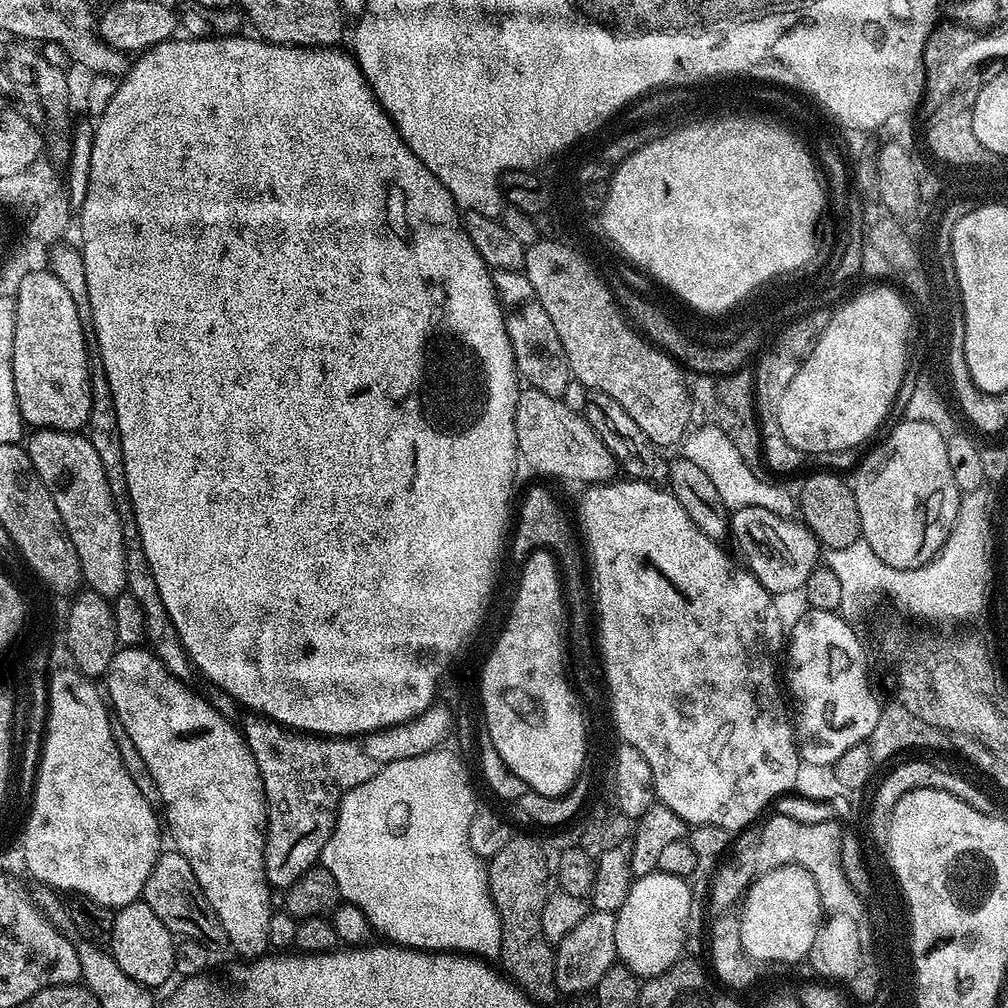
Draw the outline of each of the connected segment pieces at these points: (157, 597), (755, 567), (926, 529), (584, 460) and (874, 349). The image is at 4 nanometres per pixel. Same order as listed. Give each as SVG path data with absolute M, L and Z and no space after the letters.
M75 248L53 249L49 257L49 271L55 274L74 299L77 307L78 320L82 325L84 344L87 347L88 381L90 382L90 414L86 425L86 435L90 446L98 453L102 461L102 470L106 470L106 486L110 486L110 494L114 498L114 510L118 510L118 522L122 522L122 538L126 550L126 578L131 596L138 598L138 606L142 606L142 614L146 614L147 647L166 666L166 670L176 679L191 681L194 676L194 665L188 657L186 646L182 646L182 638L178 630L174 630L174 622L170 622L170 614L166 614L166 605L162 602L162 594L158 594L158 582L154 582L154 574L150 570L150 562L146 562L146 550L142 550L142 538L138 534L138 522L130 502L130 486L124 473L122 458L122 434L118 434L118 410L114 410L114 394L110 394L110 382L106 378L106 370L102 358L96 331L94 330L93 311L90 307L90 296L87 289L84 257Z
M760 506L735 509L729 517L729 533L749 568L766 591L775 596L803 591L806 579L819 565L822 546L801 521L774 514Z
M904 418L888 436L884 448L888 457L873 472L868 472L864 464L856 468L856 477L851 477L852 493L858 502L860 534L870 550L882 558L891 568L917 568L930 562L942 550L950 530L956 522L960 509L960 488L954 482L950 470L950 458L946 455L946 436L929 422L912 421Z
M525 387L516 397L514 430L519 459L544 476L577 480L583 486L607 484L617 479L617 453L602 442L600 435L590 426L587 415L570 410L559 396Z
M872 288L869 292L860 292L851 300L843 301L846 309L840 312L838 318L832 318L832 329L828 331L824 341L814 347L813 356L810 358L808 368L800 371L800 376L794 377L792 388L788 388L788 393L784 396L784 408L780 408L780 420L784 420L783 432L788 432L786 442L790 446L798 446L798 450L805 454L811 452L844 452L847 448L856 448L859 444L864 444L880 428L880 423L884 419L889 419L892 404L895 402L895 395L898 394L899 386L902 384L903 372L907 364L904 359L910 355L908 349L908 339L912 336L912 312L908 309L908 304L892 288Z

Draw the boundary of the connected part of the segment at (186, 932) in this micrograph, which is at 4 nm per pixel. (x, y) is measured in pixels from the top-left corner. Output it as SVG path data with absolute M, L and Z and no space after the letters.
M175 850L161 851L160 857L156 859L154 870L150 870L150 878L146 878L142 899L145 904L150 906L150 910L154 910L154 914L158 914L162 926L166 926L172 931L173 937L202 942L209 950L229 947L226 930L222 930L222 922L218 922L210 902L206 902L206 894L202 894L202 890L198 886L198 878L194 878L194 870L190 870L190 862L186 862L186 858L181 852Z

